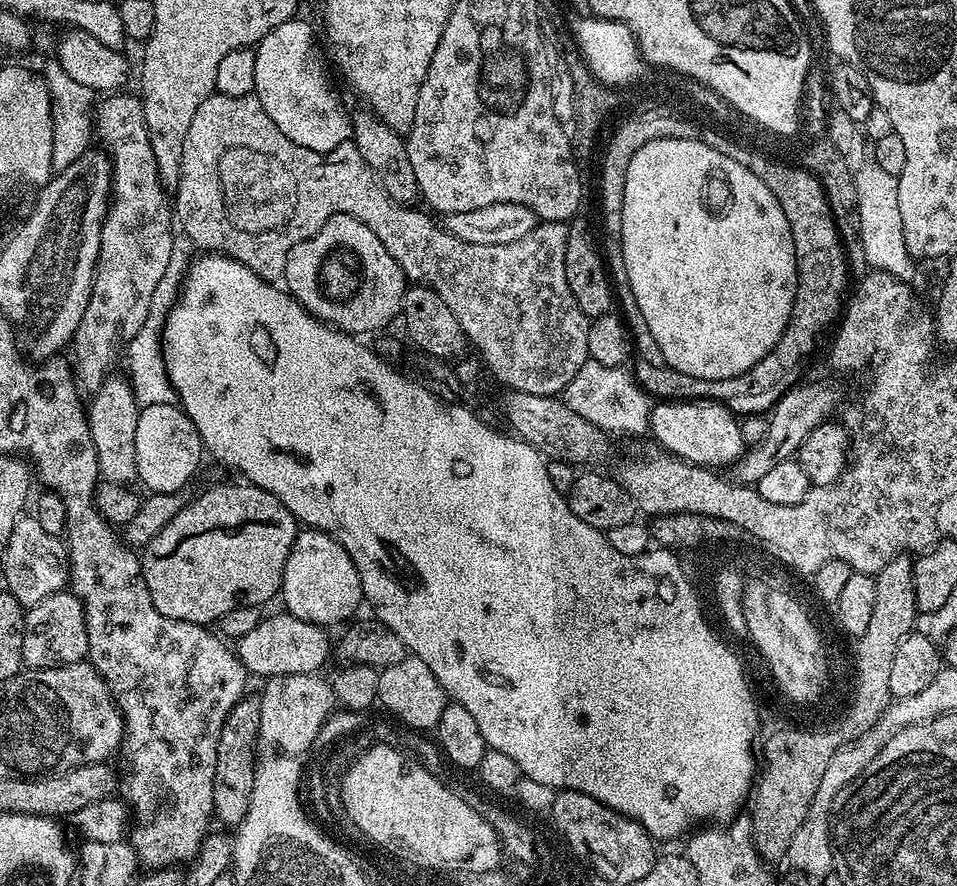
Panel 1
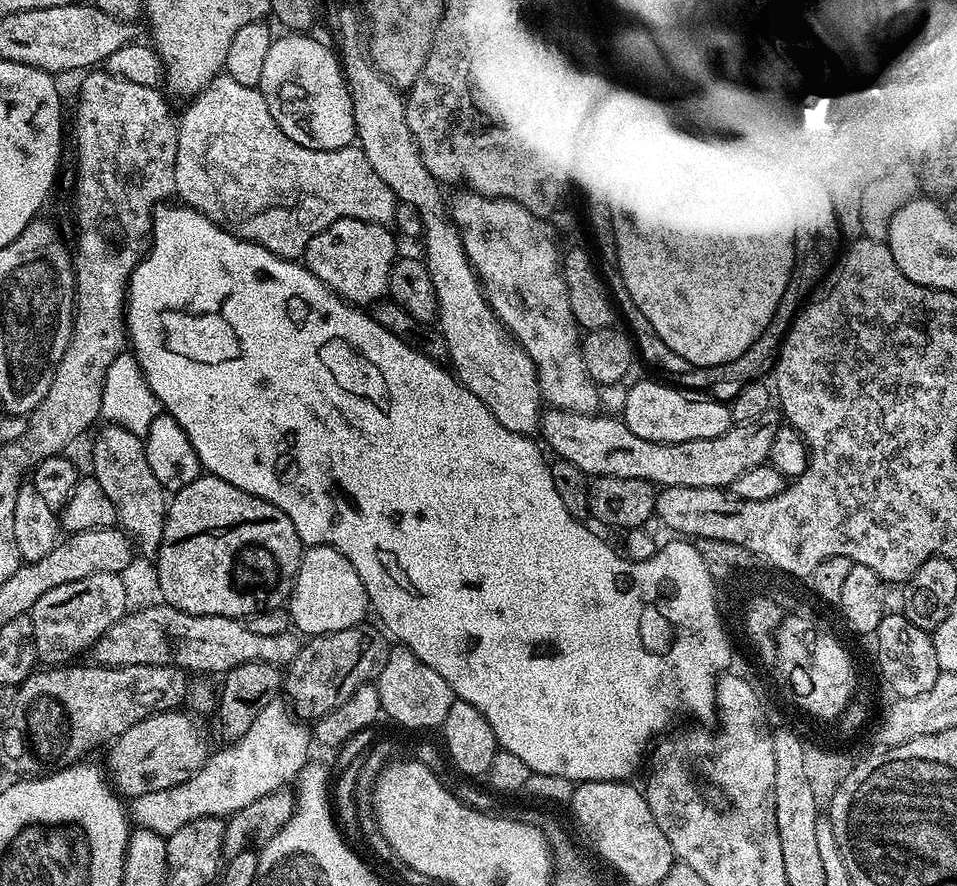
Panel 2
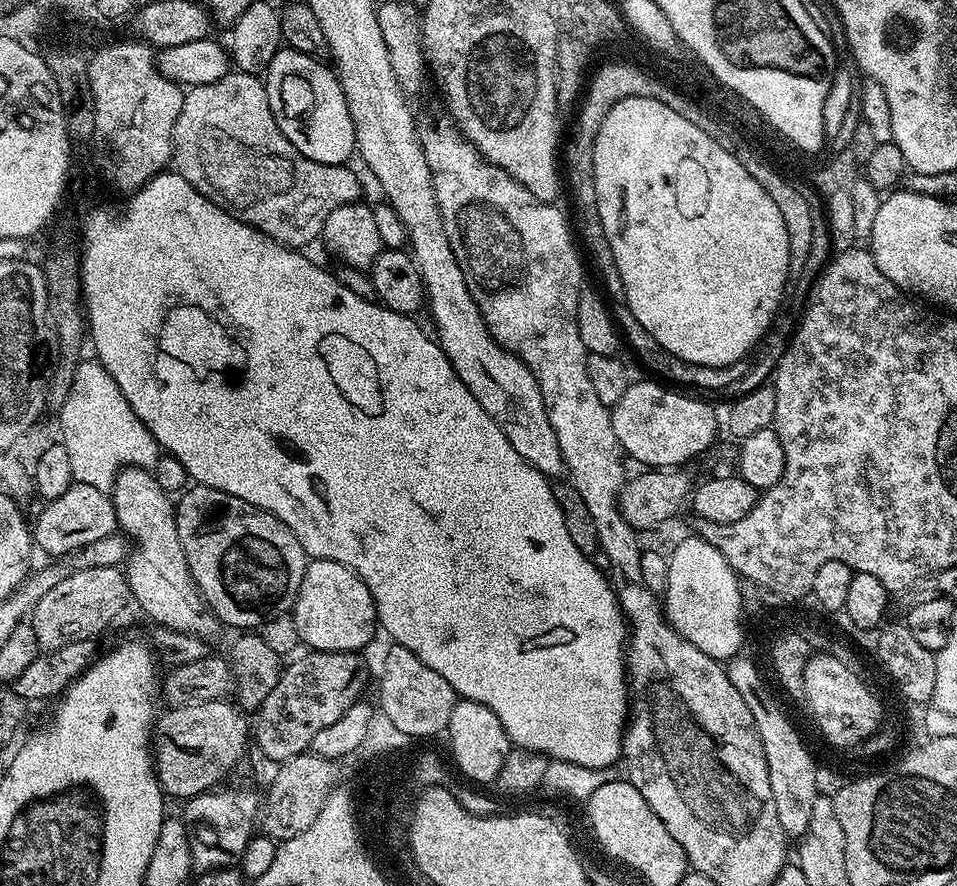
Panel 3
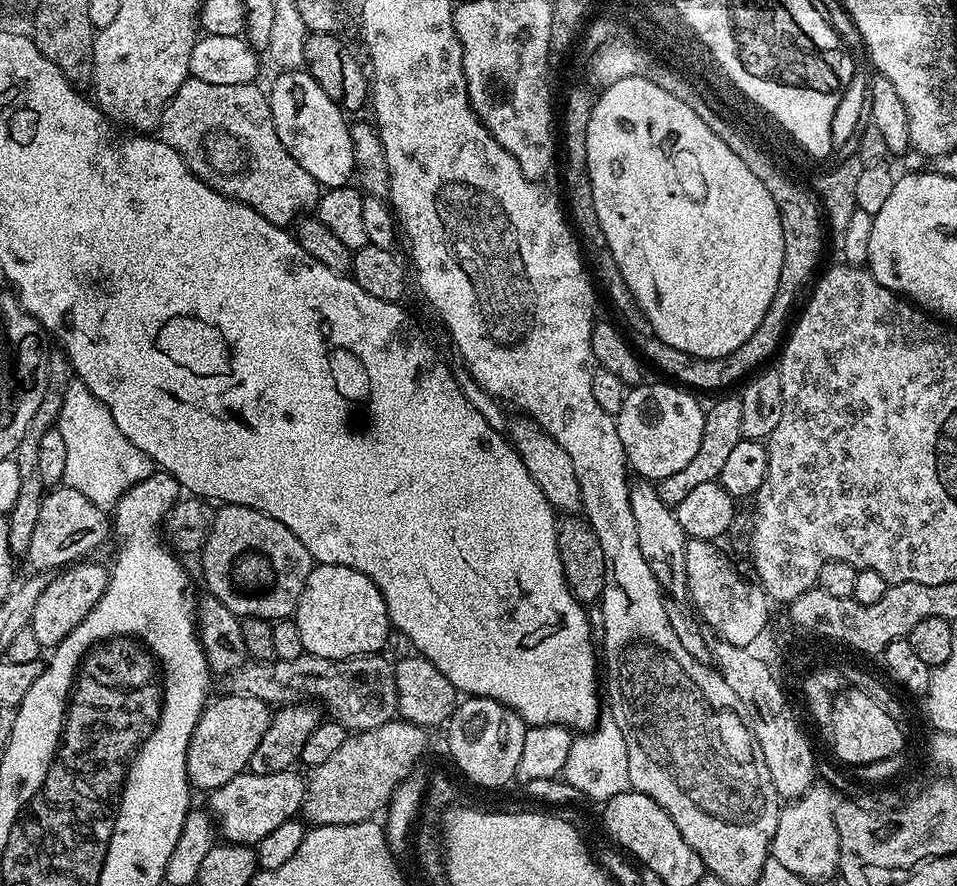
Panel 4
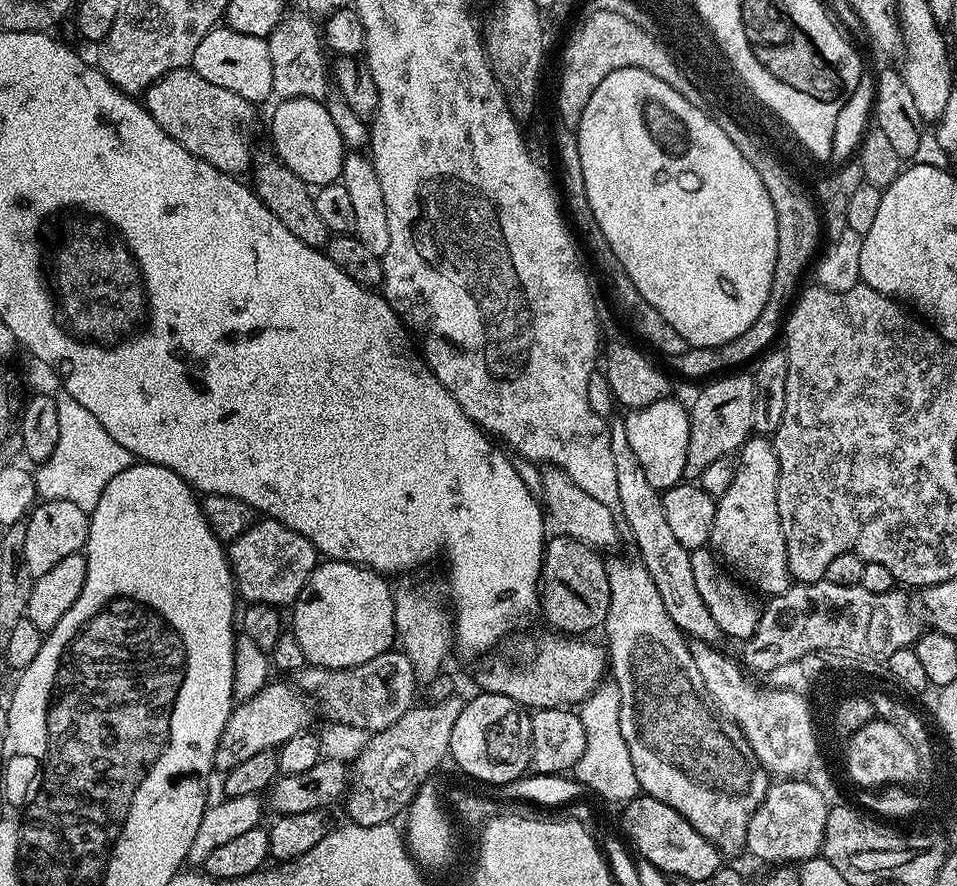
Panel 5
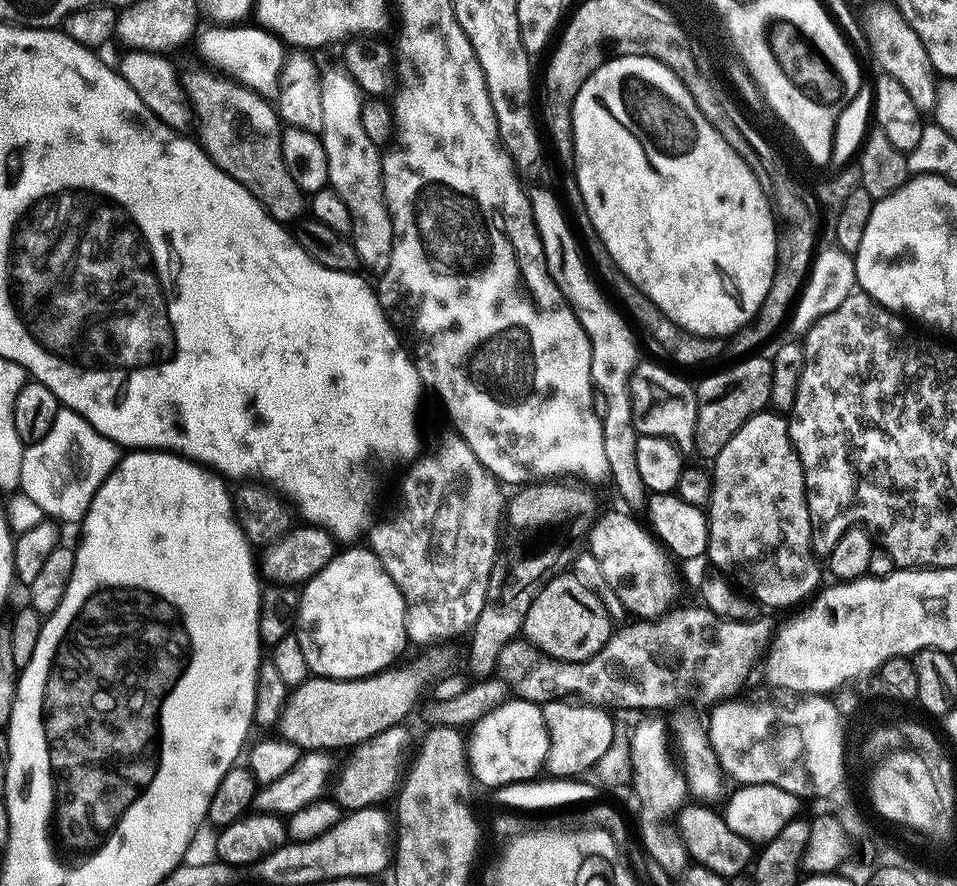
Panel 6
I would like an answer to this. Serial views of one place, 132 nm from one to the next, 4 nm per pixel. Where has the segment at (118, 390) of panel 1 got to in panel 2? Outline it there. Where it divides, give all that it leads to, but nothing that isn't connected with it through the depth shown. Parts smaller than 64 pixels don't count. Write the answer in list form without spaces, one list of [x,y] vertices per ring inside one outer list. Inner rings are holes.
[[[117,424],[104,426],[92,444],[90,472],[95,476],[98,486],[106,490],[106,498],[114,502],[119,527],[131,536],[133,545],[139,551],[141,548],[148,558],[155,557],[164,529],[166,489],[160,485],[158,478],[154,478],[150,462],[146,462],[143,439]]]

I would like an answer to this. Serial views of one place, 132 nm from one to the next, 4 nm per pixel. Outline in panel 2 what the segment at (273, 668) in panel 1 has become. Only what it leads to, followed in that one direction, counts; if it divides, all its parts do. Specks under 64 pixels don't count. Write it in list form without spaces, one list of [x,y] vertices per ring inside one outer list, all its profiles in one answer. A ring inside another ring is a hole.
[[[157,602],[153,608],[144,608],[141,612],[129,611],[121,620],[114,622],[114,626],[110,626],[110,630],[106,630],[106,634],[102,634],[102,638],[92,645],[90,656],[101,668],[167,664],[189,673],[223,674],[246,662],[287,666],[298,654],[301,645],[301,637],[292,630],[282,634],[254,634],[240,618],[191,616],[169,604]]]

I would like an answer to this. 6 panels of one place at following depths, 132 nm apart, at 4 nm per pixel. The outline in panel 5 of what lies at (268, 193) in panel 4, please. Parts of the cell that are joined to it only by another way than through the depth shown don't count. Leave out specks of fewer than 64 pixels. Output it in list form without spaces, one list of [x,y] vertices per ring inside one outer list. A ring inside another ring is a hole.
[[[189,66],[167,72],[160,80],[155,80],[143,93],[142,103],[148,113],[190,154],[210,162],[218,170],[229,174],[241,174],[253,167],[252,123],[256,120],[253,101],[234,94],[234,90],[222,90],[214,82],[206,82]]]

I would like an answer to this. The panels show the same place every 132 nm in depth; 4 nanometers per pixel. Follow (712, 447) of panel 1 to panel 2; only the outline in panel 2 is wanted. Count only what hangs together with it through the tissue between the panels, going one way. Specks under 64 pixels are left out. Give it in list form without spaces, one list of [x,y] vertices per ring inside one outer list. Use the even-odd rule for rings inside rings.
[[[640,380],[632,389],[629,387],[625,391],[622,419],[625,426],[638,438],[658,444],[677,444],[718,438],[734,427],[732,409],[727,403],[715,398],[691,400],[690,397],[683,396],[679,392],[681,391],[679,387],[665,384],[655,384],[652,380]]]

